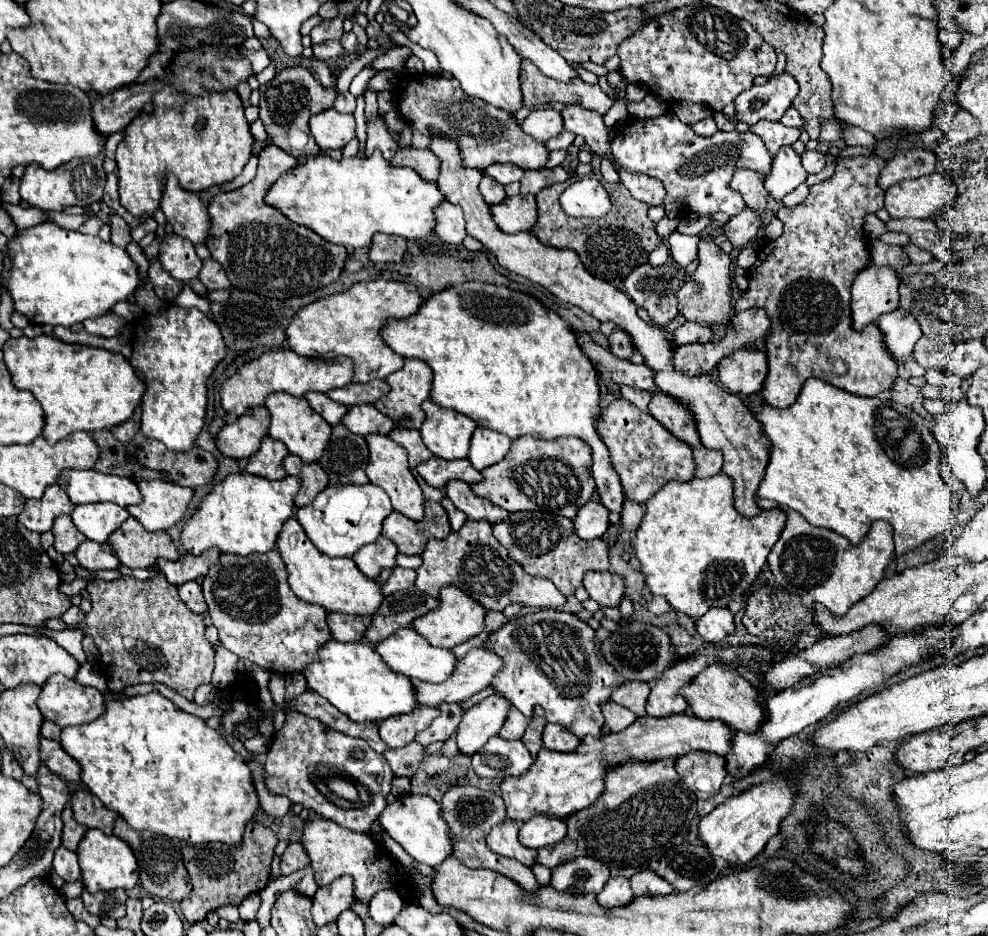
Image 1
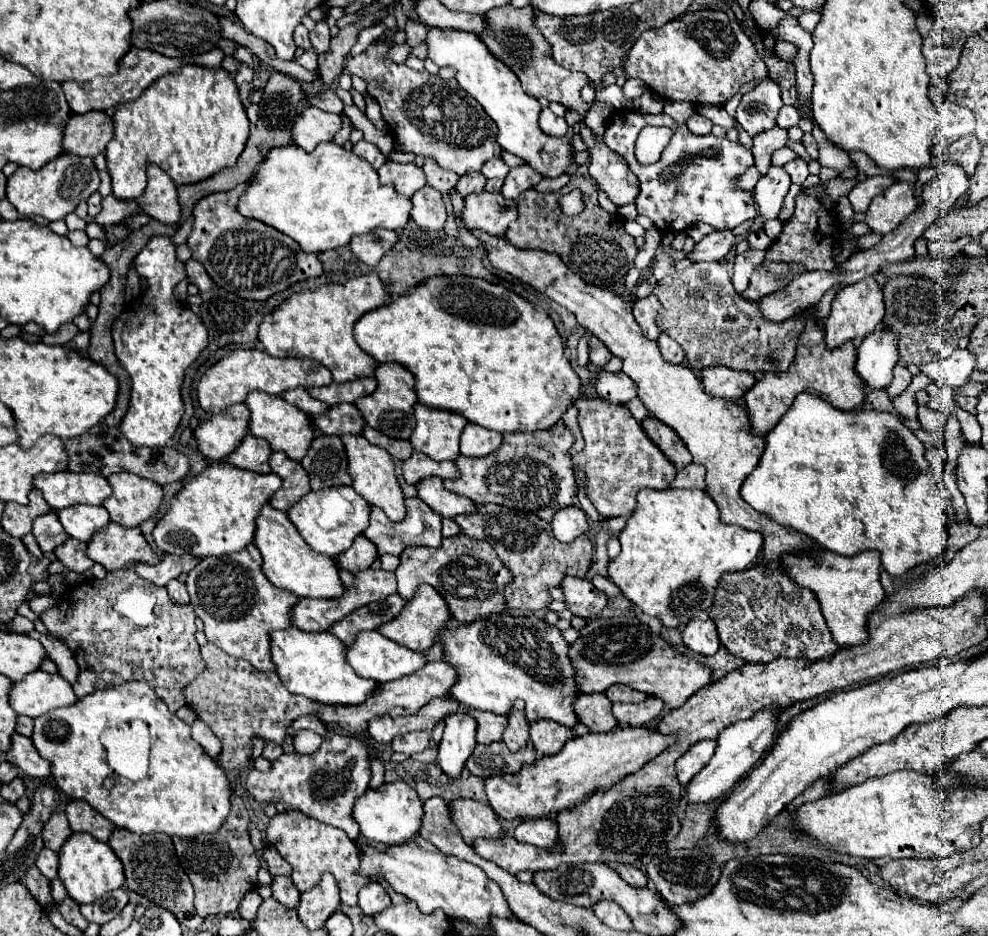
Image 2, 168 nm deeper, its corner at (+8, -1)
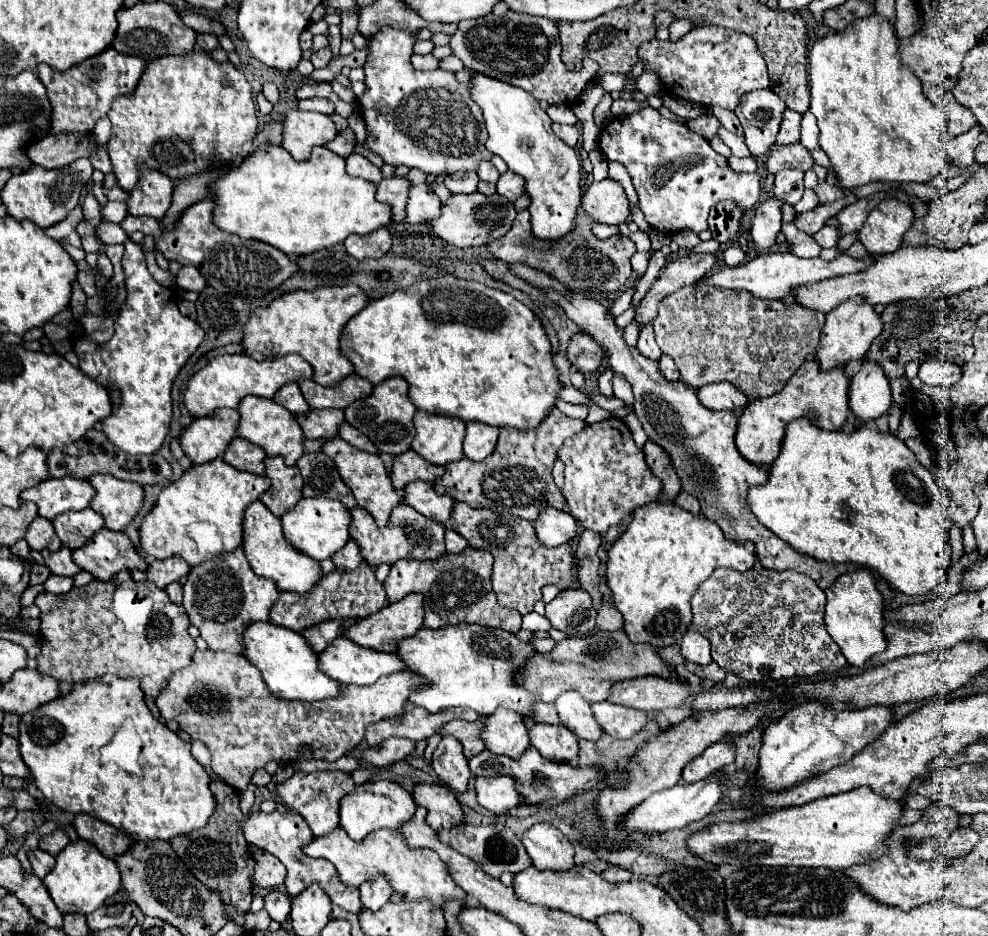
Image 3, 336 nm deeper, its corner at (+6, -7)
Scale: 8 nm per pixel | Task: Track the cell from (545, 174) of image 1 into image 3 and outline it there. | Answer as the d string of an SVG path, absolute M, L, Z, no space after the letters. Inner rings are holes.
M506 171L504 175L500 175L498 183L496 183L496 191L498 195L506 197L510 203L514 203L522 193L524 193L524 179L512 171Z

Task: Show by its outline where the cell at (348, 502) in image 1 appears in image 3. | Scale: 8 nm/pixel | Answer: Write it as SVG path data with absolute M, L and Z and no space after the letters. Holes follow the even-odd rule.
M314 497L314 499L300 499L300 503L282 515L282 527L284 537L302 553L308 557L314 557L316 561L330 559L336 551L340 551L348 539L350 539L350 523L352 513L340 499L326 499L326 497Z

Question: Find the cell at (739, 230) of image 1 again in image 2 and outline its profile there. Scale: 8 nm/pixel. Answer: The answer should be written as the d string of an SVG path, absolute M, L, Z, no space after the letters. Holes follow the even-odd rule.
M712 231L694 245L694 249L688 253L688 259L692 259L692 263L720 261L730 251L732 243L734 235L730 231Z

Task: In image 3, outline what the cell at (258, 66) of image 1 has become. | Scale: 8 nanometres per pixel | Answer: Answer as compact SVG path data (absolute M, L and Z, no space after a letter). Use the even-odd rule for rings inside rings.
M108 49L98 57L92 57L66 73L52 71L48 65L38 67L38 77L44 83L48 97L52 99L52 131L50 133L88 133L94 129L96 121L100 117L106 117L106 113L112 107L112 101L118 95L132 95L138 81L142 79L146 71L148 59L134 57L134 55L122 55L116 49Z

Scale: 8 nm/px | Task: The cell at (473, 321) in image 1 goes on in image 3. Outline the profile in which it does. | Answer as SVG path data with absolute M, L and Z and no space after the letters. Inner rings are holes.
M444 275L444 277L434 277L434 279L426 279L420 281L416 285L412 285L410 289L404 291L396 291L392 295L386 295L382 299L370 301L368 307L364 307L358 315L354 315L348 325L344 327L342 333L342 341L340 341L342 353L354 363L356 373L362 375L364 379L368 379L370 383L380 383L392 375L400 375L410 383L410 399L418 409L424 409L428 413L438 413L438 415L450 415L450 417L458 417L462 421L478 421L478 423L486 423L492 427L514 427L514 429L534 429L538 427L548 415L550 411L556 407L556 403L560 401L560 389L564 387L560 383L560 373L552 361L552 345L546 337L546 331L540 323L540 319L532 313L532 309L528 309L526 305L522 305L520 301L516 301L512 295L502 293L498 289L490 289L484 287L482 283L476 281L466 281L466 279L458 279L454 275Z

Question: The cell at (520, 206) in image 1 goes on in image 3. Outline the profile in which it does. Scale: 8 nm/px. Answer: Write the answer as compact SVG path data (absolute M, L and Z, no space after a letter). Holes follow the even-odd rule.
M470 193L470 195L452 195L446 205L442 205L440 219L434 219L430 225L434 227L436 235L446 239L448 243L456 247L480 247L486 243L492 243L494 239L502 237L516 217L514 203L500 195L482 195L482 193Z

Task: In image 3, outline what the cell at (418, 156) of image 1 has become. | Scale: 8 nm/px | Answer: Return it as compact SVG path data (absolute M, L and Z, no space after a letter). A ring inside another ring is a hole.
M398 175L382 179L382 183L378 185L376 199L392 205L392 219L396 223L406 219L406 203L408 203L410 187L412 183L408 181L408 177L398 177Z

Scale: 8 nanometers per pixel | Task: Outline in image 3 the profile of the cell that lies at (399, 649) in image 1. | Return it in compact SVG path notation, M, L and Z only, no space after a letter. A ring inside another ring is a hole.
M340 637L336 639L336 643L332 643L332 647L328 647L328 651L320 653L320 667L324 667L326 675L332 675L332 679L346 683L346 685L372 685L376 683L376 679L380 677L388 677L396 671L404 671L406 663L396 655L396 653L382 653L376 649L366 649L354 641L350 641L348 637Z

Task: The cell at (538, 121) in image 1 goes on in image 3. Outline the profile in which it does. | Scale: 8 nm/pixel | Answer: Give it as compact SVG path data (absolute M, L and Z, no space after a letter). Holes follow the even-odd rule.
M552 123L552 131L554 131L564 143L568 143L570 147L576 147L580 133L578 133L578 129L576 129L574 125L558 125L558 123Z

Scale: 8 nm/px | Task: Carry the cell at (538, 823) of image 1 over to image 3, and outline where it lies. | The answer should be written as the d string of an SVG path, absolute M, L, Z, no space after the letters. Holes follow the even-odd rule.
M550 823L530 827L522 835L522 843L536 869L568 871L574 867L574 845Z

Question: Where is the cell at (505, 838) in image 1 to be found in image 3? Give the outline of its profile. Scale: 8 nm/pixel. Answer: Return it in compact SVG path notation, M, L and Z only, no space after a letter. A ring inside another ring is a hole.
M416 785L412 793L414 801L428 809L428 825L436 831L454 829L466 825L464 811L456 795L444 785Z

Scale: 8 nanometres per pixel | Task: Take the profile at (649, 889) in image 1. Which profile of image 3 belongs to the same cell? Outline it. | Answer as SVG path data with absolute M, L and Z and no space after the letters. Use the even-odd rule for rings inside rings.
M608 867L606 871L602 871L602 877L604 877L606 881L620 883L620 881L630 881L634 875L632 875L628 869L620 869L620 867Z

